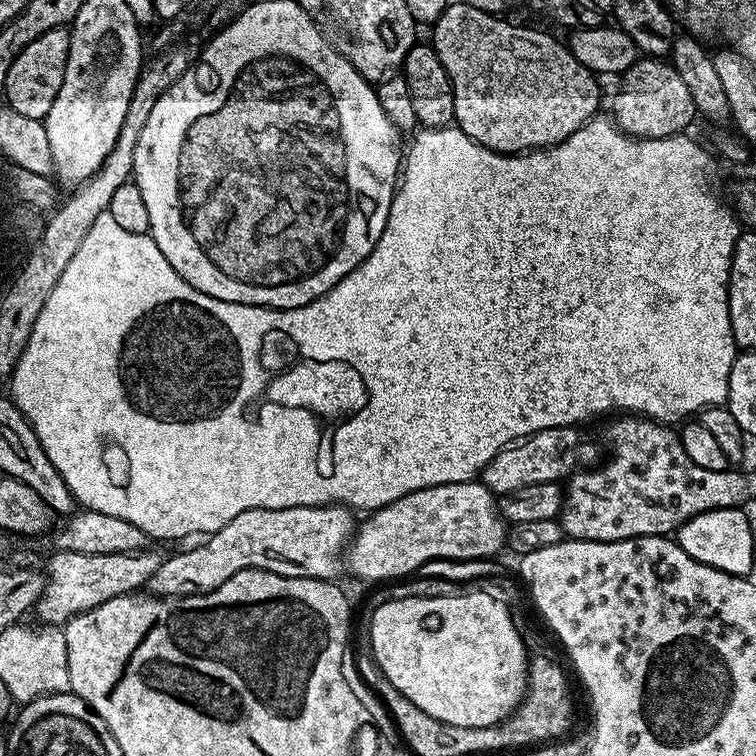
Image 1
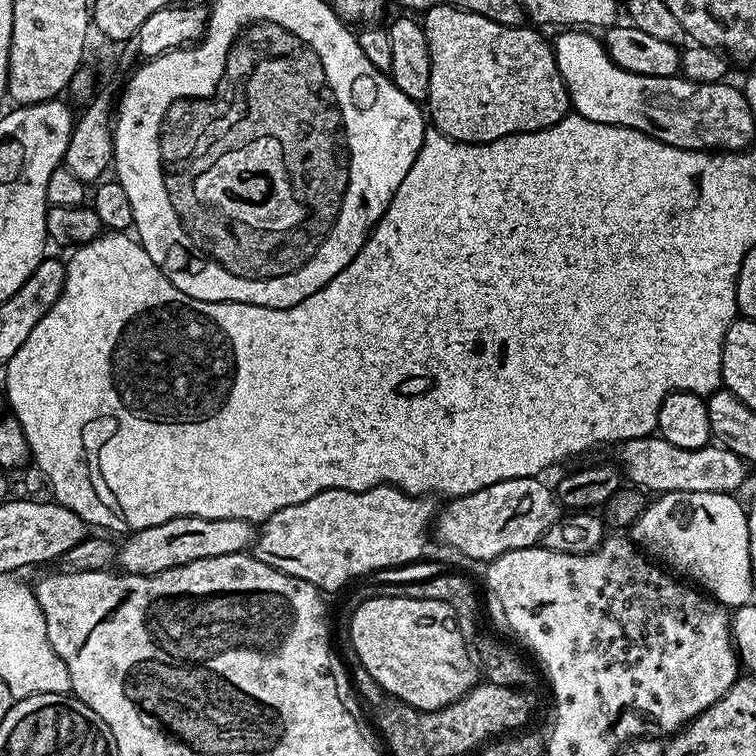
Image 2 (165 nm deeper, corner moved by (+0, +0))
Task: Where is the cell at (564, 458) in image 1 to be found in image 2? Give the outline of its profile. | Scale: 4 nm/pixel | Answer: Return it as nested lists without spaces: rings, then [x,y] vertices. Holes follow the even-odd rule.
[[[653,434],[625,440],[619,445],[619,448],[618,464],[627,483],[629,480],[632,483],[629,485],[635,486],[645,493],[727,492],[736,494],[739,493],[739,488],[743,486],[744,479],[748,476],[746,470],[748,468],[744,459],[723,446],[682,450],[682,446],[674,446],[674,442],[666,442],[660,435]]]

